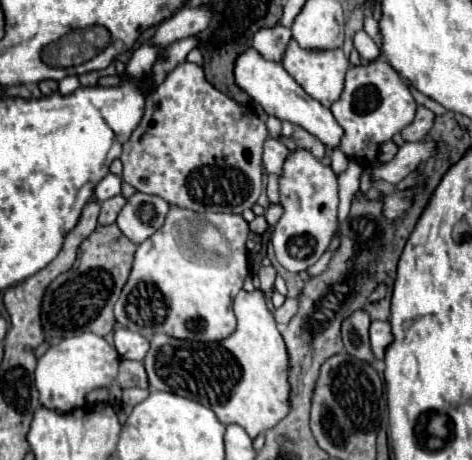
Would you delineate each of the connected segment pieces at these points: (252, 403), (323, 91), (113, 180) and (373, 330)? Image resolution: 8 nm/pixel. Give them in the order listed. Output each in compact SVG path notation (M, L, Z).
M240 290L238 296L234 298L234 314L238 318L236 332L220 342L188 342L170 338L166 334L156 334L150 342L144 366L148 372L150 388L174 392L178 396L196 400L206 408L210 408L222 424L238 424L246 430L250 438L256 438L258 434L274 428L274 424L278 424L290 412L290 382L288 382L290 356L286 352L282 334L276 328L276 320L272 312L266 308L266 300L260 290L254 292Z
M290 40L288 50L286 50L286 56L282 60L282 66L304 88L304 92L308 96L312 96L314 100L318 100L322 106L330 108L330 104L334 104L338 100L338 96L342 94L344 76L346 76L346 70L350 66L350 62L342 54L342 50L328 50L328 52L304 50L294 40Z
M108 174L108 176L102 178L100 184L96 186L96 190L94 190L94 200L104 202L104 200L120 194L120 190L122 190L122 178L120 178L120 176L114 176L114 174Z
M374 320L370 326L370 344L372 344L372 352L374 352L376 360L384 358L384 350L390 342L392 342L390 324L382 322L382 320Z

